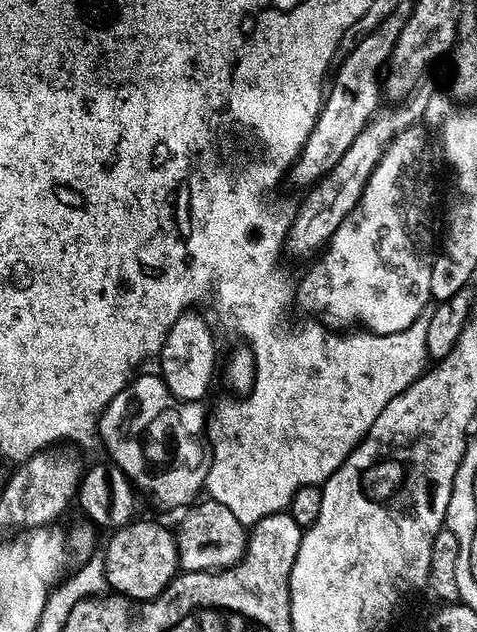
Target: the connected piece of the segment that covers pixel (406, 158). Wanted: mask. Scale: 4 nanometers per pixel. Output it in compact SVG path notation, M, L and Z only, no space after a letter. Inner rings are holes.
M421 127L405 129L399 134L394 141L389 143L385 148L385 154L379 159L379 163L375 167L375 171L371 171L371 179L367 179L367 183L363 187L363 195L355 207L351 211L351 215L347 215L347 219L343 219L343 223L339 223L339 231L335 231L335 235L329 240L329 244L325 246L320 254L321 261L317 261L305 273L301 285L296 286L295 301L299 306L305 305L305 309L322 325L330 327L353 327L358 321L362 330L371 333L398 333L407 327L411 327L416 321L422 320L423 314L431 305L431 270L434 267L434 259L437 254L437 238L435 239L435 231L433 229L433 183L431 181L431 167L429 165L429 149L425 146L425 133Z

